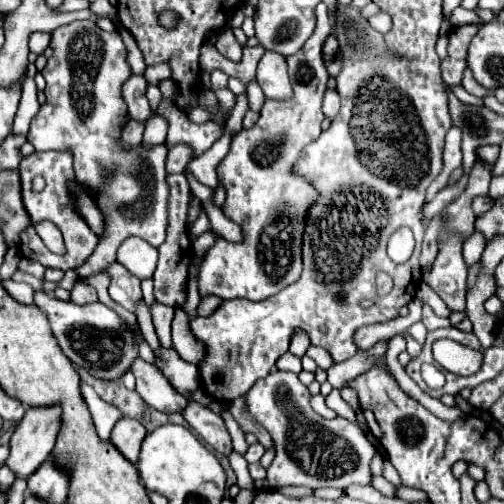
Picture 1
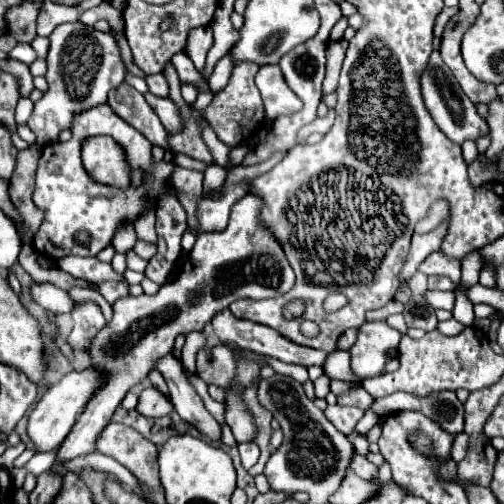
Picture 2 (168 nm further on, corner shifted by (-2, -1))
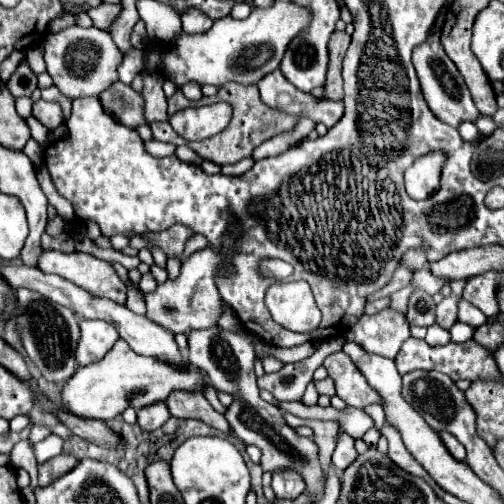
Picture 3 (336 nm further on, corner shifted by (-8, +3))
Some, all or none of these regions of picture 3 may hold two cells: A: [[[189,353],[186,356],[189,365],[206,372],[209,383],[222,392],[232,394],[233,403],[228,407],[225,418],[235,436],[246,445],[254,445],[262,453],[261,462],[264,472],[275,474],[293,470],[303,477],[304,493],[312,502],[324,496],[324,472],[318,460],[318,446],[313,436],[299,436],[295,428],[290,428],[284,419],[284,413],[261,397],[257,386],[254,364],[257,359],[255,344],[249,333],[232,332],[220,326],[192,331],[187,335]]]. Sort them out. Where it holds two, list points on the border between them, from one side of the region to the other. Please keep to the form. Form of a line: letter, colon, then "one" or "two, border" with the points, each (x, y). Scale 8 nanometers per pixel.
A: one

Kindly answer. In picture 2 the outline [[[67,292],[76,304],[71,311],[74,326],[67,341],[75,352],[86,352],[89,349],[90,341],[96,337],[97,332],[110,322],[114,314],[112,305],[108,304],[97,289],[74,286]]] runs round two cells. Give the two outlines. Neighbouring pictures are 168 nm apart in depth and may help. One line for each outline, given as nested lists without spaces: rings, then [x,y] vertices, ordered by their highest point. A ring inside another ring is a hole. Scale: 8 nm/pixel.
[[[74,286],[69,291],[67,291],[71,300],[77,304],[77,302],[86,302],[88,300],[92,300],[96,302],[98,306],[100,306],[100,310],[102,310],[102,314],[104,314],[104,319],[106,323],[110,322],[114,312],[112,310],[112,305],[108,304],[108,301],[102,296],[102,294],[98,293],[97,289],[84,289],[79,288],[79,286]]]
[[[92,300],[77,302],[76,306],[73,307],[71,317],[74,326],[67,341],[75,352],[88,351],[90,341],[107,324],[100,309],[100,306]]]

